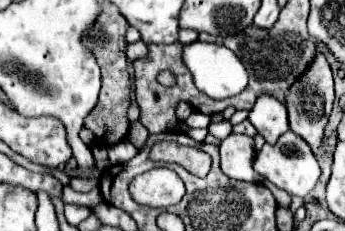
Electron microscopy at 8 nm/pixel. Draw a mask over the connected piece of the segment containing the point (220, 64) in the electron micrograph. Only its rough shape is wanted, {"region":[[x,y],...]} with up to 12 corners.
{"region":[[182,44],[182,62],[208,98],[240,94],[248,72],[224,44]]}

